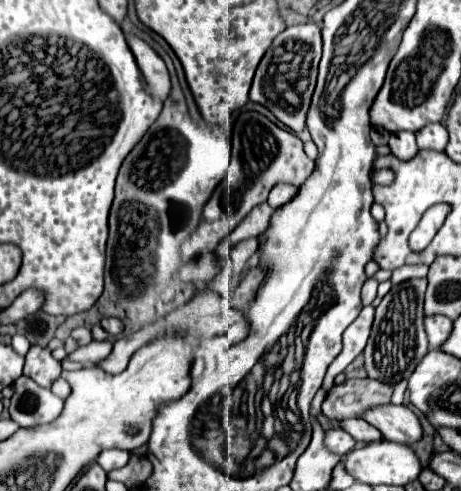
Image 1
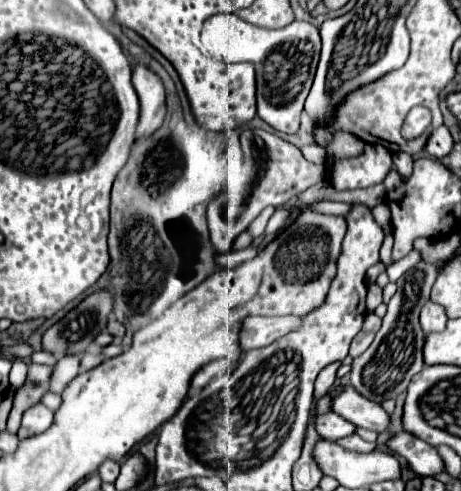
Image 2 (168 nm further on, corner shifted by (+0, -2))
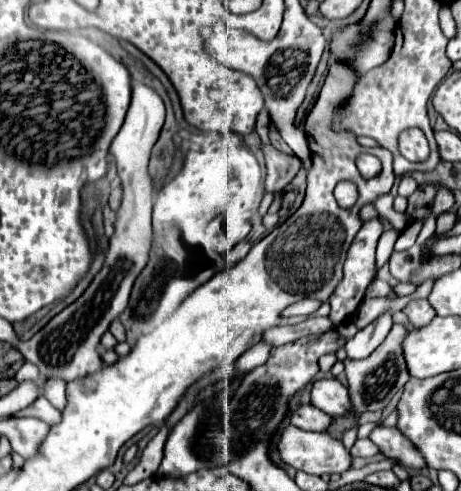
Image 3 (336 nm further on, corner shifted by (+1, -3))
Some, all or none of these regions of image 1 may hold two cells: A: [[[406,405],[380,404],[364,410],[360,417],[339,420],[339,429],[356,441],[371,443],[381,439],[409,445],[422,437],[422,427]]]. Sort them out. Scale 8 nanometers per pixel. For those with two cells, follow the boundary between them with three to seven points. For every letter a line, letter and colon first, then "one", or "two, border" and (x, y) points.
A: two, border (359, 417), (370, 423), (381, 434), (382, 438)

